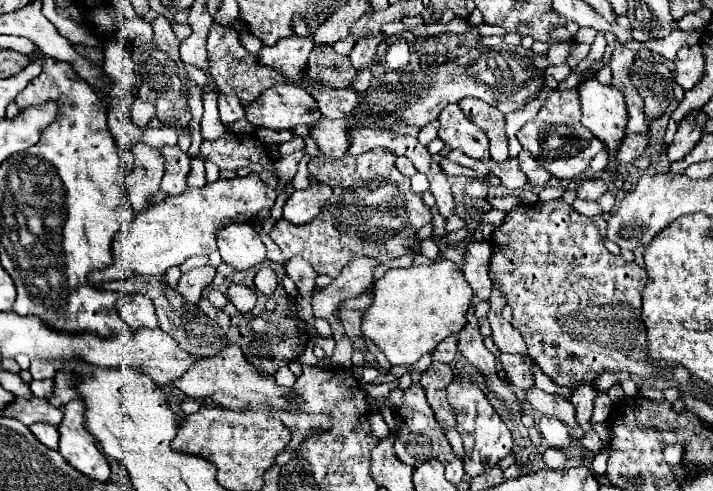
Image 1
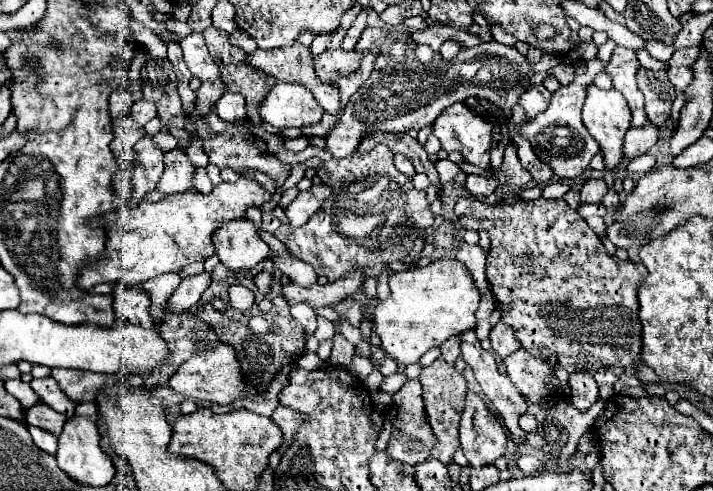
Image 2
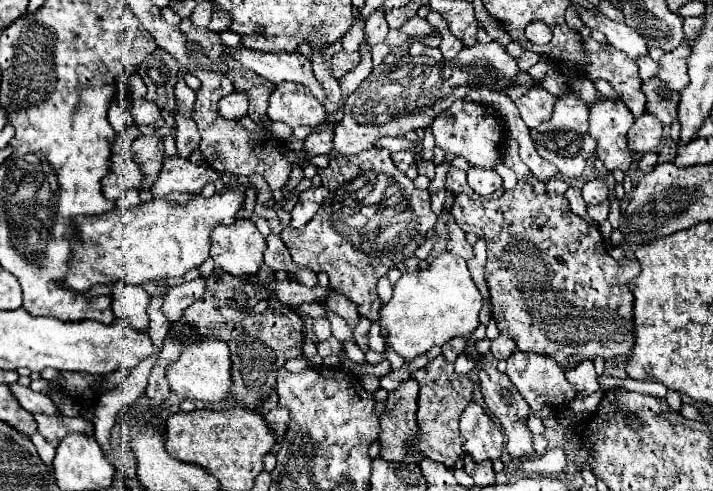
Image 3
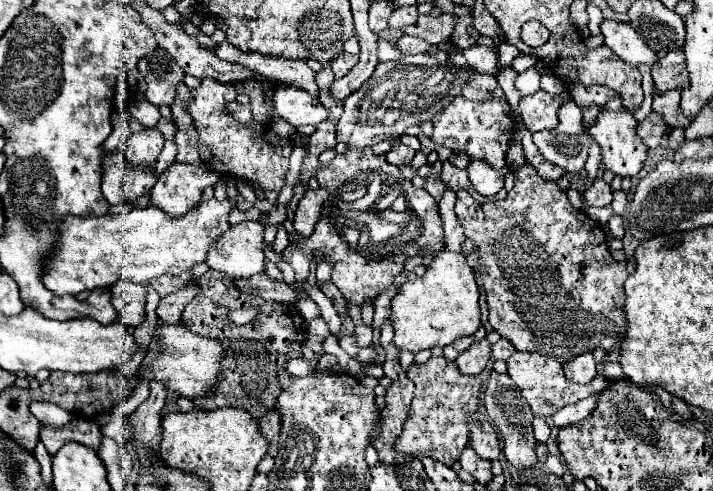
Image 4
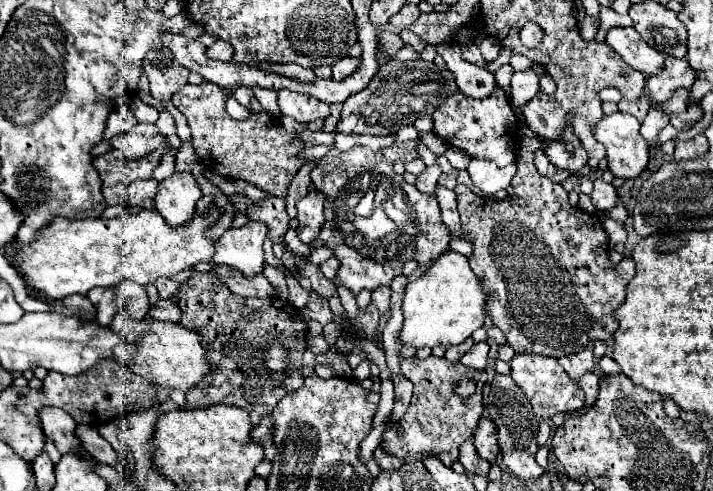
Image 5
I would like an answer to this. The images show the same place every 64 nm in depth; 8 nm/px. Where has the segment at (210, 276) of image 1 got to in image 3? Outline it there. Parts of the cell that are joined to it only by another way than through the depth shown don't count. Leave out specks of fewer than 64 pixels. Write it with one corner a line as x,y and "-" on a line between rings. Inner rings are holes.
198,278
192,282
184,282
180,286
174,286
172,290
168,290
164,294
164,302
162,302
162,314
166,316
168,322
176,322
180,320
182,312
196,300
200,300
200,296
204,294
206,288
206,278

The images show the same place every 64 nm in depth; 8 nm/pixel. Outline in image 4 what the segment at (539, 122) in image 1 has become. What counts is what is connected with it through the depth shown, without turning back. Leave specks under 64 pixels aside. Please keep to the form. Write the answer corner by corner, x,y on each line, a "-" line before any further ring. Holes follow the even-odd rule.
576,114
560,116
556,130
536,132
532,138
544,158
564,168
568,174
576,174
584,168
592,138
582,130
582,122
576,122

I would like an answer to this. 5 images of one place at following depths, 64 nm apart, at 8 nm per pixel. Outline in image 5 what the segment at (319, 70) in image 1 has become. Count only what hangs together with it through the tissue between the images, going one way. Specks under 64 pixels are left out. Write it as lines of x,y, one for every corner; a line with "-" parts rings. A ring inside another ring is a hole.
344,58
344,60
338,60
336,64
334,64
334,68
332,68
332,72
334,72
334,80
342,80
344,76
350,76
352,72
356,72
360,68
360,58

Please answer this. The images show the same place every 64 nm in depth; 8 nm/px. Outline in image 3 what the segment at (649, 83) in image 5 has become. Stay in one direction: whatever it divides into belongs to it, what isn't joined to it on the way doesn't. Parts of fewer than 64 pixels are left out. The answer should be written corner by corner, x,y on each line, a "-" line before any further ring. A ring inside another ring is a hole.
680,44
680,48
674,48
672,52
664,54
658,64
658,78
660,82
664,82
670,90
682,90
688,86
688,68
686,68
686,62
688,62
688,46
686,44

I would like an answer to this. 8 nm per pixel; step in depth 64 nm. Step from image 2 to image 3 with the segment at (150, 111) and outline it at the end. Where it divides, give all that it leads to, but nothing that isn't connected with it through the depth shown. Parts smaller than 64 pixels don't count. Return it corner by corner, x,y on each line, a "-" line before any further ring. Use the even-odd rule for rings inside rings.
144,98
132,102
132,118
134,118
134,122
136,122
138,126
140,126
140,124
152,126
152,124
158,124
158,122
162,120
160,108
158,108
154,102
148,102
148,100
144,100

